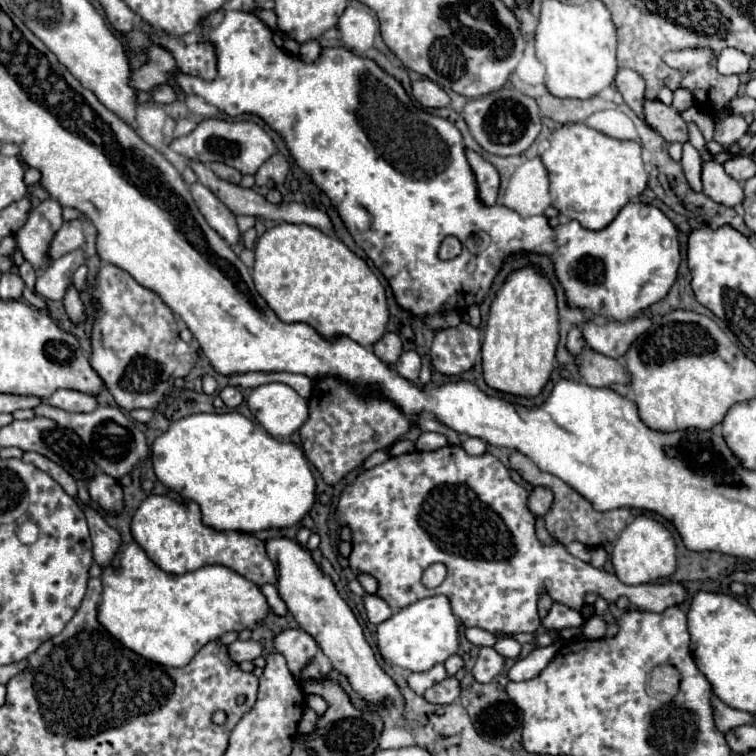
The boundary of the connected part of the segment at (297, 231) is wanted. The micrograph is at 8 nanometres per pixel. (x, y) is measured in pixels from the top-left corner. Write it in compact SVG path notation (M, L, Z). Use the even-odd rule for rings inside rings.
M285 222L267 230L255 246L253 282L257 292L283 322L305 322L313 326L325 340L349 336L361 346L373 346L385 334L385 326L389 320L385 288L363 258L353 254L339 238L327 236L313 226Z

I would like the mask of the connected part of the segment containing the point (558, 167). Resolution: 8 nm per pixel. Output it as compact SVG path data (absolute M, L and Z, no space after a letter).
M571 124L555 130L551 146L541 160L549 172L549 192L559 214L577 220L587 230L605 228L617 212L647 186L647 172L637 142L609 138L585 124Z

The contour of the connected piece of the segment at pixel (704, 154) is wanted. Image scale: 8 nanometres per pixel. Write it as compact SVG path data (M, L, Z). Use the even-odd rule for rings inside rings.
M689 122L687 126L689 126L689 142L691 142L691 144L697 148L697 152L701 154L701 158L703 158L703 160L715 158L715 154L711 154L711 152L709 152L709 148L707 148L707 142L705 142L705 138L701 136L699 128L697 128L693 122Z

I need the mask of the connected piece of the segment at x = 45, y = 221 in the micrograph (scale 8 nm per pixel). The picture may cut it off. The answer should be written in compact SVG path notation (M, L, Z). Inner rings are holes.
M51 198L43 200L29 212L27 222L17 232L19 236L15 234L16 250L19 250L23 258L31 262L35 268L47 264L47 246L53 234L61 228L61 224L61 206Z

